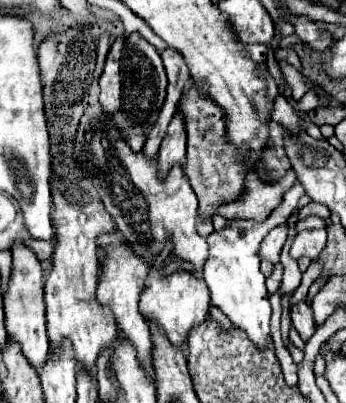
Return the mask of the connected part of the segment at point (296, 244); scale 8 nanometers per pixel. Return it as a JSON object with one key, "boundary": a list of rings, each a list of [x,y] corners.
{"boundary":[[[301,230],[291,244],[289,256],[291,258],[309,256],[311,260],[315,260],[319,252],[325,248],[325,238],[327,238],[325,230]]]}

